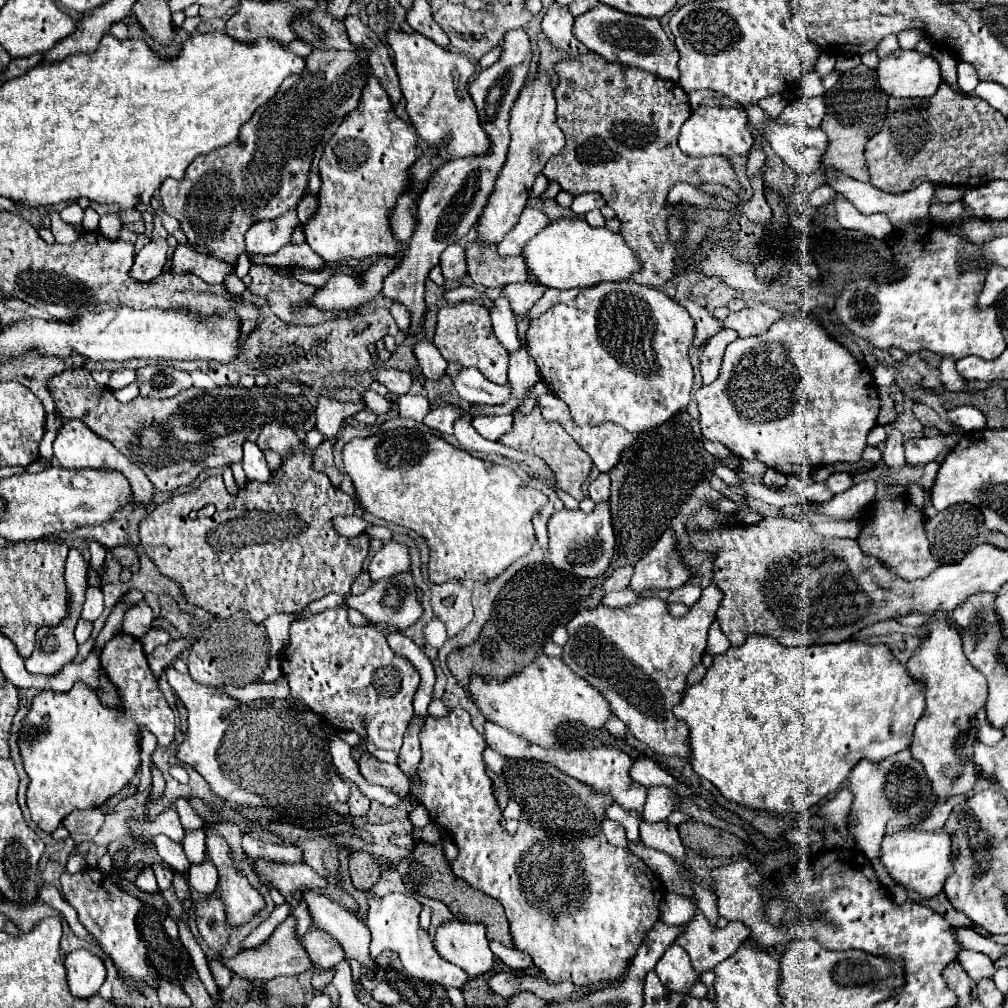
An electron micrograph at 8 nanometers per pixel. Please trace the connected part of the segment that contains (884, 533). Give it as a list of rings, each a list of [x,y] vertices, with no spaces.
[[[888,477],[876,479],[876,501],[866,511],[866,525],[858,535],[858,545],[868,557],[876,557],[886,569],[896,573],[904,581],[916,581],[928,577],[932,569],[940,563],[930,553],[930,543],[926,537],[926,523],[922,509],[916,509],[904,493],[892,493],[894,481]]]

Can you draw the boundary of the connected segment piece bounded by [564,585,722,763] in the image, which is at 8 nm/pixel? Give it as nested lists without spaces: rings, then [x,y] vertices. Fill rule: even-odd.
[[[708,585],[702,589],[700,601],[680,619],[668,615],[666,603],[658,597],[644,597],[622,609],[610,609],[604,605],[584,609],[566,625],[570,639],[564,645],[564,661],[572,671],[576,671],[576,675],[604,693],[616,717],[628,725],[636,739],[658,755],[676,755],[690,763],[690,729],[672,709],[682,701],[686,675],[702,659],[708,629],[716,619],[720,601],[720,589]]]

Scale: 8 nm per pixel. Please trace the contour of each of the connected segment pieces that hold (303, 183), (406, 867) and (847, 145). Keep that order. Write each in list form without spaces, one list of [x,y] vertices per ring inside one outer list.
[[[354,47],[352,53],[338,49],[314,49],[306,57],[306,71],[288,77],[280,85],[278,93],[266,105],[262,105],[246,125],[240,127],[236,141],[196,157],[184,179],[166,179],[160,185],[164,211],[180,221],[190,243],[208,245],[214,251],[214,257],[234,263],[234,259],[244,251],[244,233],[252,223],[260,219],[276,219],[298,209],[298,203],[308,193],[308,173],[314,147],[320,143],[326,125],[330,121],[344,119],[360,103],[360,93],[370,77],[368,57],[370,51],[366,47]]]
[[[418,843],[416,849],[410,853],[410,857],[402,859],[398,865],[398,871],[402,875],[404,885],[408,887],[408,891],[430,897],[430,899],[438,899],[442,903],[446,903],[450,907],[450,911],[456,915],[458,921],[468,921],[468,923],[484,923],[488,929],[488,939],[490,941],[500,941],[506,947],[512,947],[512,937],[510,937],[510,923],[506,919],[504,907],[500,905],[500,901],[472,889],[468,883],[464,883],[462,879],[458,879],[452,873],[452,867],[444,855],[444,849],[440,843],[430,845],[430,843]]]
[[[864,65],[844,73],[838,83],[826,91],[826,115],[822,119],[822,129],[828,135],[828,149],[824,153],[824,163],[848,173],[856,181],[868,181],[868,167],[864,159],[864,145],[872,135],[876,135],[886,117],[886,93],[878,87],[876,73]]]

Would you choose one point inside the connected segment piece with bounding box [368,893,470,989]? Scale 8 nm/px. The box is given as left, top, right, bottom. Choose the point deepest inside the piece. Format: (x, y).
(393, 921)

